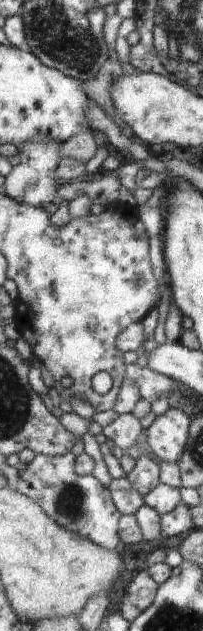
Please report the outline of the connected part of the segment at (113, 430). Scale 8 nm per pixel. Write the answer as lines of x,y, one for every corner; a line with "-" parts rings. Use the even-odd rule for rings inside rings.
133,413
120,415
113,423
103,428
101,439
119,442
126,451
136,454
137,447
145,439
142,420

